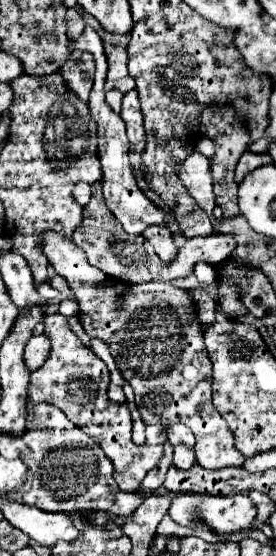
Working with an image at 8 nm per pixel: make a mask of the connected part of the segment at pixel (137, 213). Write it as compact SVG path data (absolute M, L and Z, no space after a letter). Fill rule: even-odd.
M86 27L84 33L74 39L72 43L76 49L84 49L90 51L96 59L96 79L94 79L94 89L90 93L90 115L92 119L98 123L98 159L102 163L102 191L104 191L104 199L108 209L116 215L116 219L122 223L124 231L130 235L140 235L146 227L152 225L166 225L170 211L156 207L146 195L144 191L138 187L136 177L132 173L130 161L128 161L128 137L126 137L126 129L122 123L122 117L116 115L110 105L104 101L104 81L106 81L106 55L104 55L104 47L102 47L102 39L98 37L98 33L92 27Z

